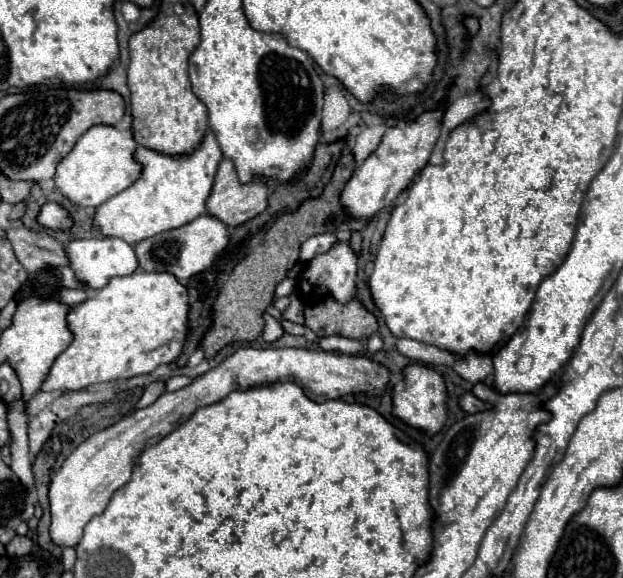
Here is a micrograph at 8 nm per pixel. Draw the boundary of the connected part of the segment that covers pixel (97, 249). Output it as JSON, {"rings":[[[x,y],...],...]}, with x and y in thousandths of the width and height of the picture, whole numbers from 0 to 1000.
{"rings":[[[180,410],[116,413],[106,420],[103,431],[106,431],[106,445],[112,452],[112,465],[119,469],[122,483],[141,500],[164,500],[173,490],[173,483],[209,476],[222,465],[222,448],[212,424],[205,424],[196,413],[180,413]]]}

